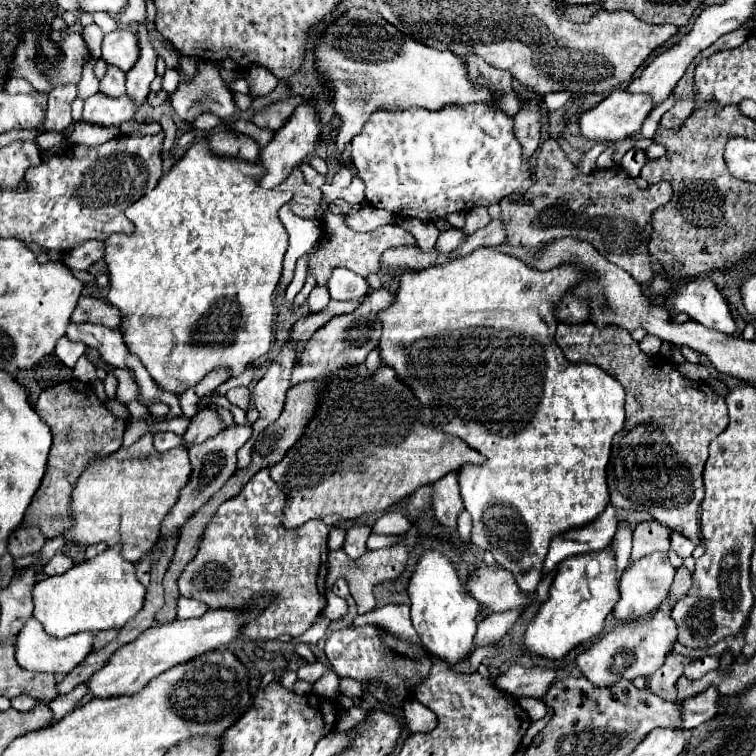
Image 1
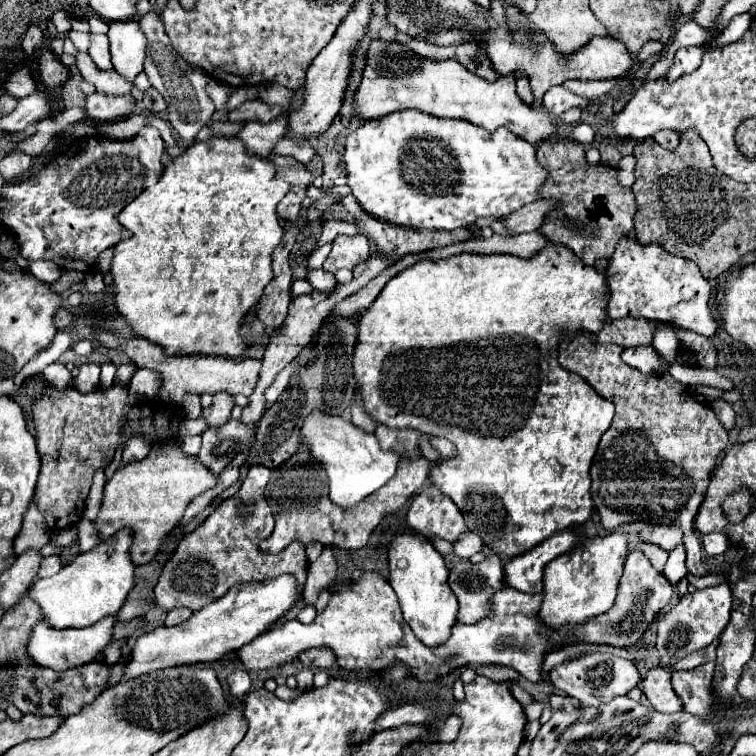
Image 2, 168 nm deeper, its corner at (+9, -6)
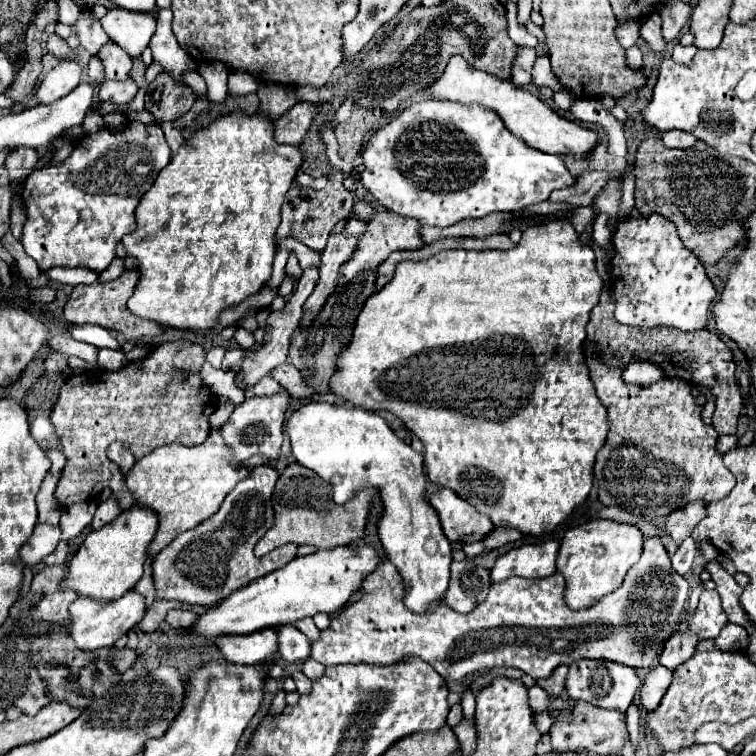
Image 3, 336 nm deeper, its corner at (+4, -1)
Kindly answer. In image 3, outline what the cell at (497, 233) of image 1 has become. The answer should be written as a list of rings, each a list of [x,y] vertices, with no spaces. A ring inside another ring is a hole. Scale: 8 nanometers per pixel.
[[[590,171],[578,177],[578,183],[574,183],[572,187],[566,189],[556,189],[550,195],[550,201],[558,203],[570,203],[574,207],[582,207],[582,205],[590,205],[592,199],[604,189],[604,185],[608,183],[612,175],[608,171]]]

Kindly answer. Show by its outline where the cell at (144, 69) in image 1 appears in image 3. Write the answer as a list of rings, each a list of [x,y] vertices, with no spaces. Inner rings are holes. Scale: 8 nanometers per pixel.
[[[114,7],[106,17],[98,19],[108,37],[118,43],[130,57],[138,57],[150,43],[156,31],[156,19],[150,13],[124,11]]]

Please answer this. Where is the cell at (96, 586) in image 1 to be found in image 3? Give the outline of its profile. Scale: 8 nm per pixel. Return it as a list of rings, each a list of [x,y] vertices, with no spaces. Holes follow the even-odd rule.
[[[140,505],[122,511],[114,521],[106,523],[98,531],[88,533],[74,559],[68,563],[68,575],[62,581],[62,587],[74,589],[82,597],[94,597],[100,601],[122,597],[140,581],[144,561],[148,559],[148,545],[152,543],[156,531],[156,511]]]

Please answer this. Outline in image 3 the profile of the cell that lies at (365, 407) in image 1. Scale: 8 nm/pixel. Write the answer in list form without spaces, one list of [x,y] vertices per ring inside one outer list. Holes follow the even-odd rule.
[[[290,463],[272,495],[272,505],[274,505],[274,525],[272,529],[258,541],[256,545],[256,557],[264,557],[272,549],[280,545],[312,545],[316,549],[332,549],[340,545],[350,545],[352,541],[364,537],[364,525],[368,517],[368,507],[372,497],[378,493],[378,489],[368,487],[362,489],[356,497],[346,501],[344,505],[336,505],[332,501],[332,489],[328,483],[324,483],[316,473],[298,467],[298,463]]]

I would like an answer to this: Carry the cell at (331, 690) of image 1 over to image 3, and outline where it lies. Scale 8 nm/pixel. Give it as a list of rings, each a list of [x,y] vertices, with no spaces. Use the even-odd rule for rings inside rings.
[[[308,657],[306,661],[304,661],[304,665],[302,665],[302,673],[306,675],[306,677],[310,677],[310,679],[318,679],[318,675],[322,675],[324,673],[324,665],[322,663],[316,663],[316,659],[312,659],[312,657]]]

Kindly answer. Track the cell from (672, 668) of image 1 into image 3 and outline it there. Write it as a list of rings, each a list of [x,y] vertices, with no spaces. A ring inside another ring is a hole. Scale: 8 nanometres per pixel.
[[[728,623],[724,631],[716,637],[716,647],[720,647],[720,651],[746,651],[748,645],[748,631],[736,623]]]

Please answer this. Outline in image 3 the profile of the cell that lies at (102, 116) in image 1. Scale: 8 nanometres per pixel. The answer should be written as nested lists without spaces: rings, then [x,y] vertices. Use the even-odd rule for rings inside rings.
[[[132,77],[124,79],[124,81],[110,81],[110,79],[106,79],[100,85],[98,97],[100,97],[100,101],[126,105],[126,103],[130,103],[136,97],[136,91],[138,91],[138,85],[134,83]]]

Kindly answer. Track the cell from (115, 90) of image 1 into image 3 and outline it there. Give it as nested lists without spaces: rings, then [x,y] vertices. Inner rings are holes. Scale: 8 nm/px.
[[[108,41],[98,55],[102,57],[106,79],[128,79],[132,69],[132,59],[122,47],[118,47],[114,41]]]

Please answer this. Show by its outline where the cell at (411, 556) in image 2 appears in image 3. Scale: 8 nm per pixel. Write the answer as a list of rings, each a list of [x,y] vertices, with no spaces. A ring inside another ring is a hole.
[[[308,403],[296,409],[284,425],[294,459],[332,485],[337,504],[343,505],[360,492],[366,481],[380,491],[384,513],[378,521],[378,535],[388,561],[392,561],[404,577],[404,603],[416,613],[428,611],[430,601],[442,599],[448,589],[452,547],[426,495],[422,453],[416,453],[396,437],[380,415],[362,407]]]

